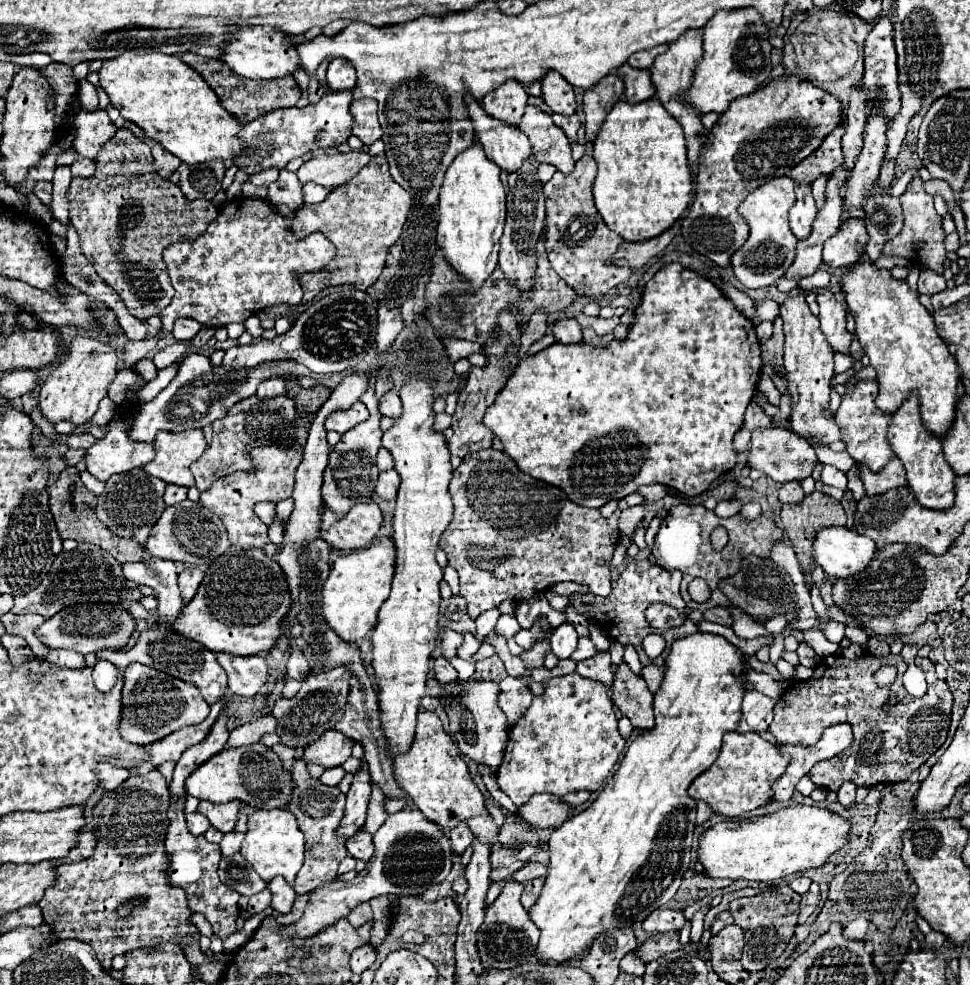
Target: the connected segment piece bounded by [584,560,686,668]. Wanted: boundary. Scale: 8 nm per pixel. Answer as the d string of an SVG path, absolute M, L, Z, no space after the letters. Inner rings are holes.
M636 560L636 562L630 562L626 566L626 570L620 574L620 578L616 580L616 586L612 588L610 596L606 598L600 598L600 596L594 596L594 594L588 594L584 596L584 604L592 606L592 612L590 616L602 626L602 630L618 640L620 644L634 644L634 648L638 650L640 654L640 662L642 664L658 664L660 668L664 666L664 660L666 660L666 654L662 652L658 658L648 658L644 648L642 648L642 640L652 634L652 628L650 624L644 620L644 610L650 602L664 602L664 604L670 604L675 607L682 616L684 616L686 609L686 602L682 600L680 596L680 580L682 580L682 574L680 572L670 572L670 570L664 570L660 568L658 564L650 564L650 560Z

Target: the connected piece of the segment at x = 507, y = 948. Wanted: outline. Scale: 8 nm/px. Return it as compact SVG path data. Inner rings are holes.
M506 882L500 896L486 910L486 918L478 932L478 952L484 968L514 968L526 962L534 962L540 932L530 920L530 914L520 904L522 888L524 886L520 882Z

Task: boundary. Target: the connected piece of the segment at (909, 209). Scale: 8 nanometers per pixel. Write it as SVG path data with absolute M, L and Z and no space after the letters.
M916 176L906 192L900 196L902 202L902 214L904 214L904 226L900 230L900 234L894 240L888 240L882 248L882 256L902 256L906 260L910 260L912 264L920 264L926 266L938 274L944 272L942 262L946 258L946 248L944 248L944 238L946 232L942 228L942 216L938 216L938 212L934 210L934 202L932 196L924 192L922 188L924 180L920 176Z

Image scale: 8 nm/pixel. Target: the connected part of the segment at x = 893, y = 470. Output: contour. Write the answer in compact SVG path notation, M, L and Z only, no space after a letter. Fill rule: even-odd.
M898 458L890 460L880 472L870 472L870 468L860 466L860 478L864 482L864 490L870 496L884 494L892 488L906 486L906 472L902 468L902 462Z

